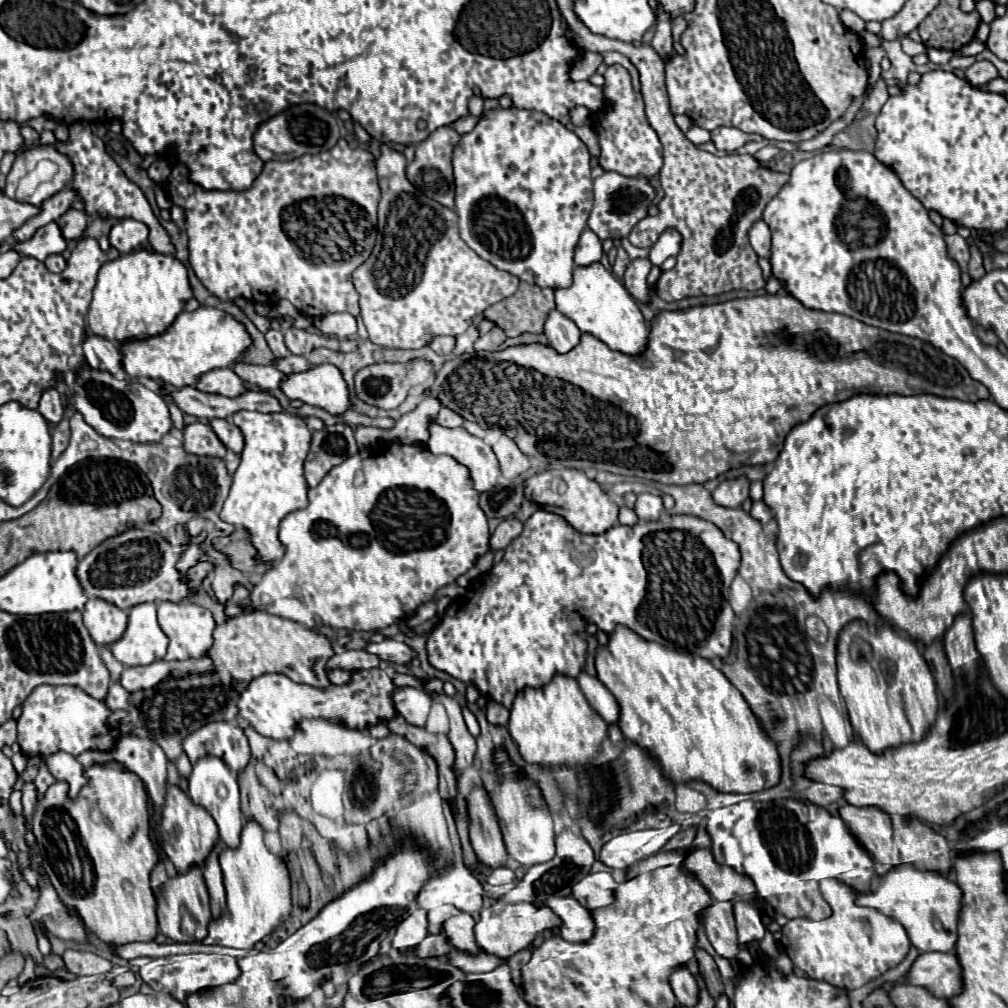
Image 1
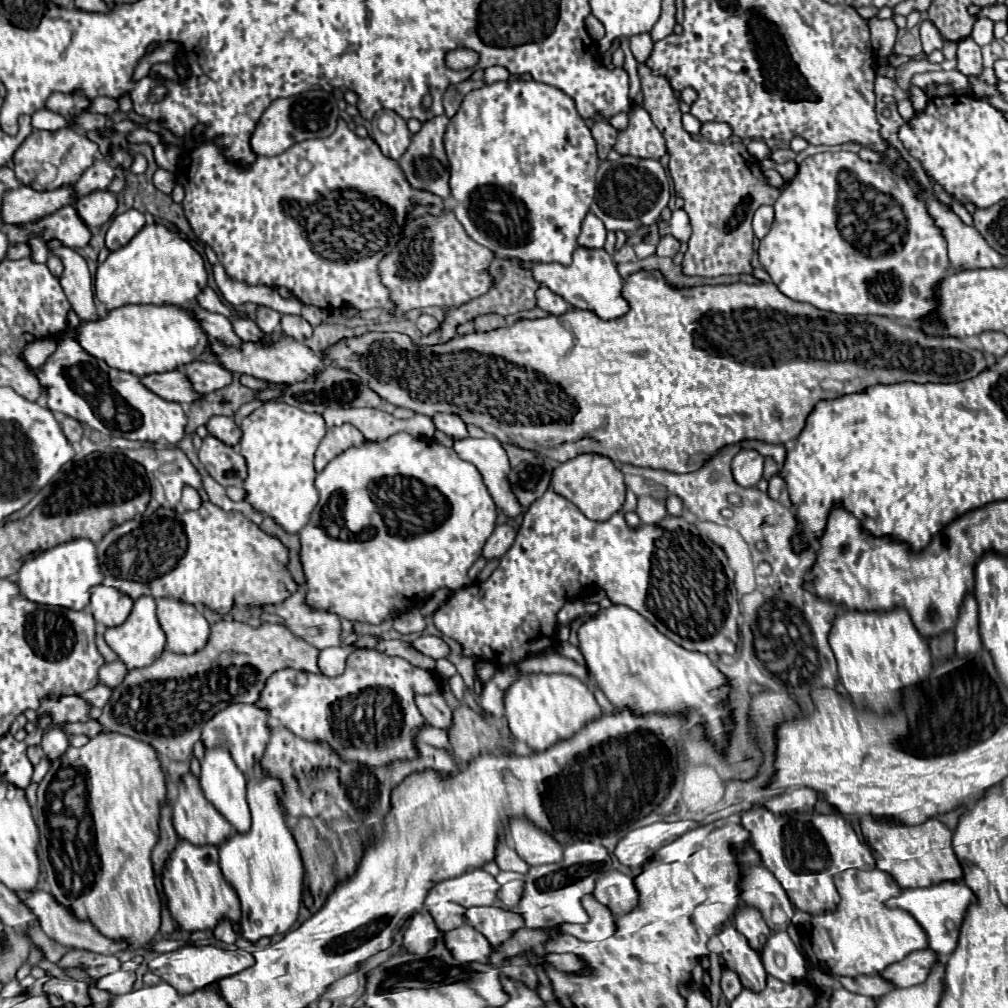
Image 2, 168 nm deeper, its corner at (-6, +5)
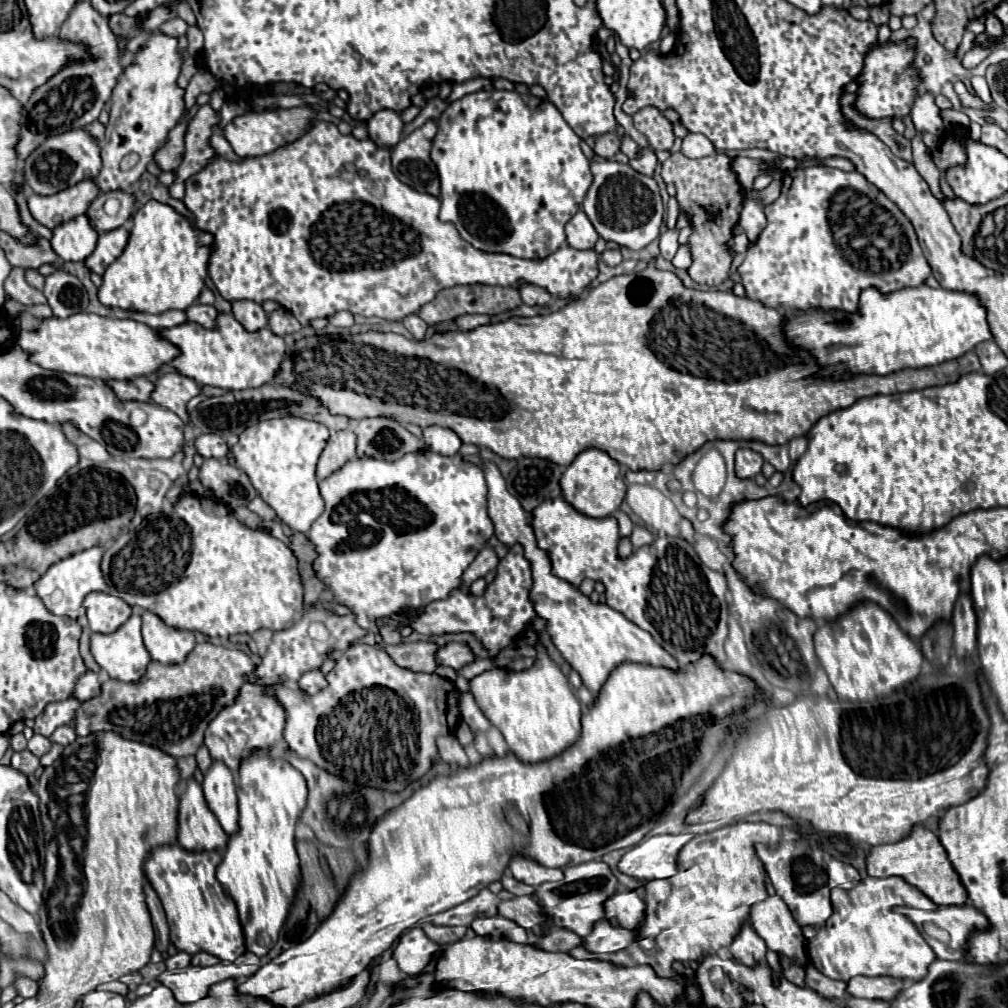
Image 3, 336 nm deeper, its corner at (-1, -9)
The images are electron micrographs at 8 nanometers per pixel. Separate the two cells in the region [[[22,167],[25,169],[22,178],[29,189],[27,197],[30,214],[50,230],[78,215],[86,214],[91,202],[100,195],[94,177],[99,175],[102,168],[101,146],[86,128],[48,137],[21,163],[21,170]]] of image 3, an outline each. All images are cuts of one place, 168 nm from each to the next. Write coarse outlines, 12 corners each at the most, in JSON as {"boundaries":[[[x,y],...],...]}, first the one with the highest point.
{"boundaries":[[[86,128],[45,139],[20,165],[29,191],[53,195],[102,168]],[[94,178],[53,195],[27,193],[30,214],[50,230],[86,214]]]}

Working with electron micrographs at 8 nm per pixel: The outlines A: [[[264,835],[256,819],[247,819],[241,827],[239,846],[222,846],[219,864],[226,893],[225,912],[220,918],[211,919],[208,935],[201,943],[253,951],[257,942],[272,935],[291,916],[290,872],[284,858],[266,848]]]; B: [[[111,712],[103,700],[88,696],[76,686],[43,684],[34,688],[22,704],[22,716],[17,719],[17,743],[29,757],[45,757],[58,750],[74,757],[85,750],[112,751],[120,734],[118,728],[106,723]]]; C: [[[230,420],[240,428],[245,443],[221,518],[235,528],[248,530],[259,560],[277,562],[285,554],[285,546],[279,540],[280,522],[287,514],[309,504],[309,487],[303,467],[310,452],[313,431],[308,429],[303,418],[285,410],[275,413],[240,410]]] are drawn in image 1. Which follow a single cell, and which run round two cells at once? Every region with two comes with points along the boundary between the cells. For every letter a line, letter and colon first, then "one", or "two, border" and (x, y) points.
A: one
B: one
C: one

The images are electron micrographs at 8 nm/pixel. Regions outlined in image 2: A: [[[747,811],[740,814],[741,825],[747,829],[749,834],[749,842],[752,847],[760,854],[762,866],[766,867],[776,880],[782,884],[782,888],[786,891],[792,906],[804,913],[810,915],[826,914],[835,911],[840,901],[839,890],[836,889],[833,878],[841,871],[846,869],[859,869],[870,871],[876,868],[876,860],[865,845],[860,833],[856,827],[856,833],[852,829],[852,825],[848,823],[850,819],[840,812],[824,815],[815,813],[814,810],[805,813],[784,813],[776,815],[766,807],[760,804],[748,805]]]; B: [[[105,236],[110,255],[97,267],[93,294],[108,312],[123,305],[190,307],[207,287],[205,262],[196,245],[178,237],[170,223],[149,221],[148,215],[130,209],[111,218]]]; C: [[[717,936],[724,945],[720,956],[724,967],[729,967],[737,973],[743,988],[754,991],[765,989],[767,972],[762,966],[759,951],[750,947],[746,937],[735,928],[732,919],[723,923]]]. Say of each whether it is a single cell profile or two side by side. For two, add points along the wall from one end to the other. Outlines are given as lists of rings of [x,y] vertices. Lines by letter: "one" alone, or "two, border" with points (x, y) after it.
A: one
B: two, border (148, 220), (130, 240), (110, 252)
C: one

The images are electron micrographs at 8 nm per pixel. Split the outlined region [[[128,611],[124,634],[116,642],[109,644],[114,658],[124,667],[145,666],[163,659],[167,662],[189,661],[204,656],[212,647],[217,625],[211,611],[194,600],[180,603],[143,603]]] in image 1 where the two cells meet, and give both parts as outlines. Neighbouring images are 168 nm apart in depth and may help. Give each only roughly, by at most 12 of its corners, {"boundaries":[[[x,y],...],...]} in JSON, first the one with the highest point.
{"boundaries":[[[196,601],[157,603],[167,662],[206,654],[217,626]],[[157,603],[128,611],[124,634],[109,644],[124,667],[163,660],[169,641]]]}

